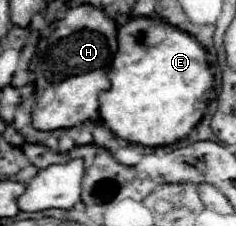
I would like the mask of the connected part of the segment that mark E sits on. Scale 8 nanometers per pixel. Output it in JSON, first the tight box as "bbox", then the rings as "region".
{"bbox":[100,17,214,147],"region":[[[132,17],[118,29],[118,51],[108,77],[112,87],[100,95],[102,121],[120,139],[146,147],[172,145],[186,137],[202,119],[214,83],[206,49],[186,31],[156,17]]]}

